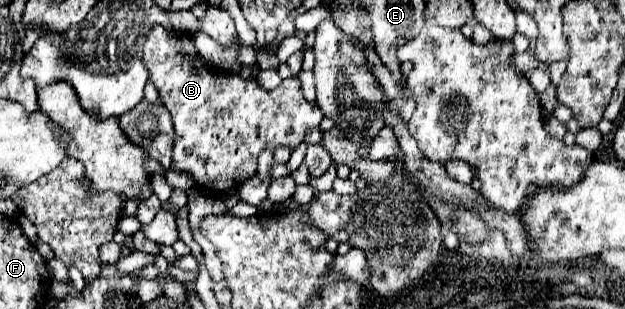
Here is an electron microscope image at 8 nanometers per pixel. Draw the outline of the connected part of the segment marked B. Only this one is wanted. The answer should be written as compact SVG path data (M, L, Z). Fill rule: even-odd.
M161 27L149 33L143 63L153 77L161 103L173 117L173 169L189 173L199 187L215 193L233 191L245 179L253 177L257 157L263 149L297 149L305 133L319 127L323 119L317 103L309 103L303 97L297 77L285 79L273 91L265 91L257 79L243 79L203 67L197 57L191 57L189 37L161 33ZM229 119L235 119L235 123L227 123Z

